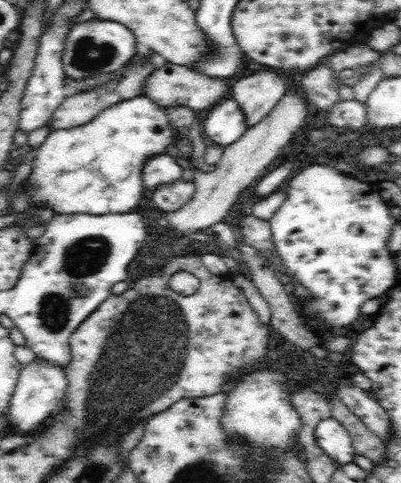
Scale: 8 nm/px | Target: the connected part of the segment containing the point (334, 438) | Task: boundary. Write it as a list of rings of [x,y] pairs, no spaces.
[[[335,417],[321,420],[315,429],[317,446],[333,459],[336,466],[353,462],[354,448],[350,431]]]

